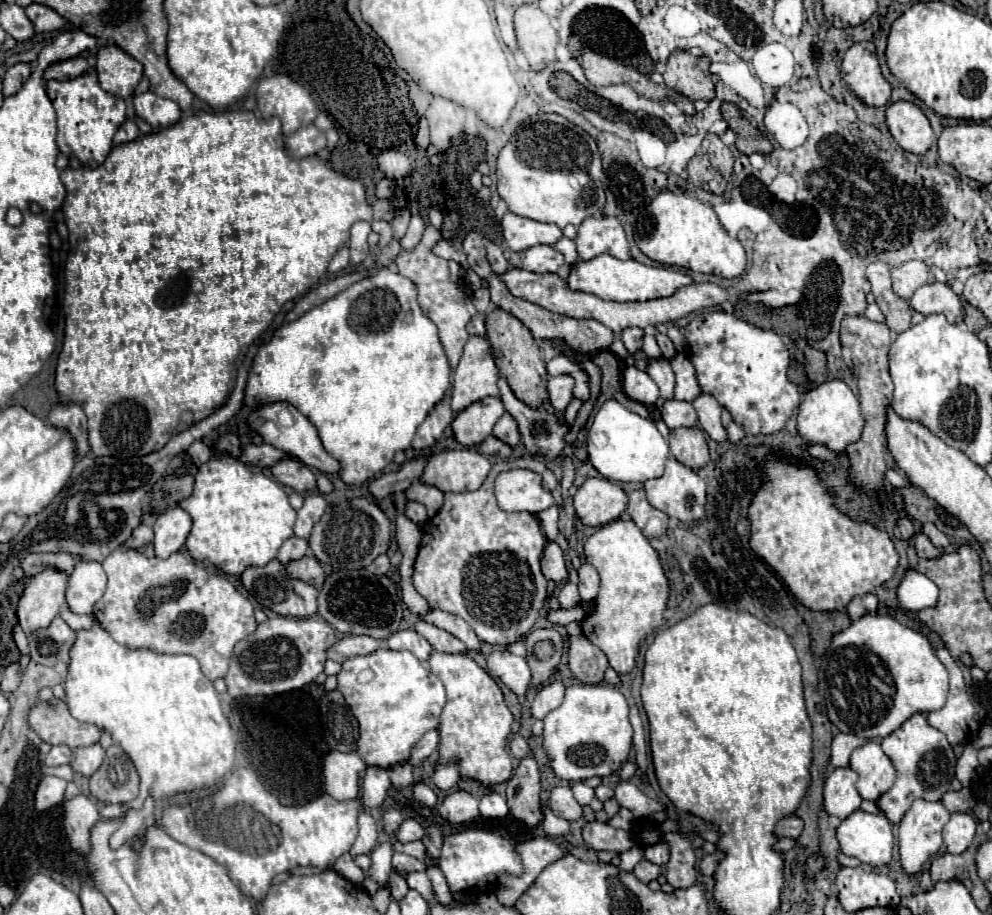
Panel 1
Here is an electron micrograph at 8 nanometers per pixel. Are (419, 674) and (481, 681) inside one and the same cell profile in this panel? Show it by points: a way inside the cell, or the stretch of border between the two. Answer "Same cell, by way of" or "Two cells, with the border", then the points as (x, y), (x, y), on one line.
Two cells, with the border (427, 663), (430, 672), (435, 674), (444, 685), (446, 693), (446, 703), (442, 710), (439, 729)

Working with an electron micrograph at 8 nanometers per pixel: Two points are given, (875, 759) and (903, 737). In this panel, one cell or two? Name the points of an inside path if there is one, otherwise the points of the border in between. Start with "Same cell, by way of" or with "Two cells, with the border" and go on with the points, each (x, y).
Two cells, with the border (876, 802), (882, 797), (882, 794), (885, 794), (894, 786), (897, 774), (894, 763), (882, 750), (880, 741)

